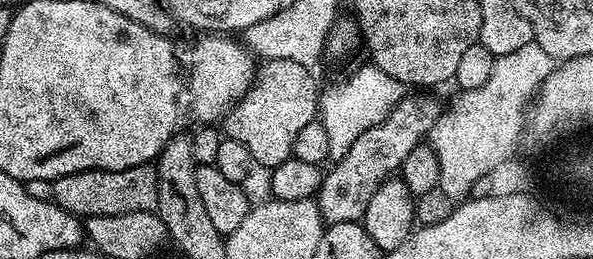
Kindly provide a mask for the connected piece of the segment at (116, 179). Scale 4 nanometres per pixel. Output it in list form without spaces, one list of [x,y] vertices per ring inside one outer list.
[[[154,165],[134,166],[124,170],[86,170],[61,176],[51,183],[51,201],[80,220],[97,216],[121,216],[125,212],[156,211],[157,176]]]

